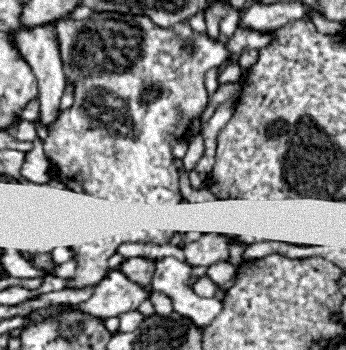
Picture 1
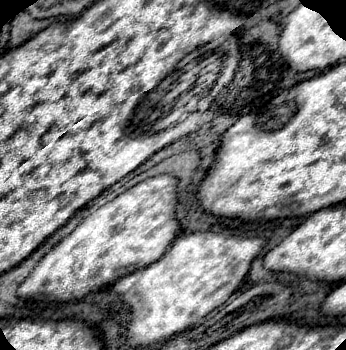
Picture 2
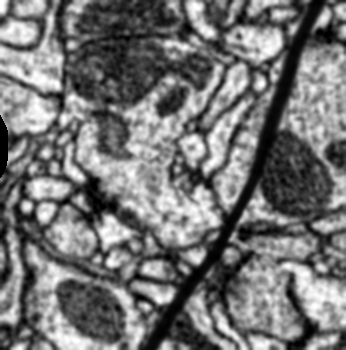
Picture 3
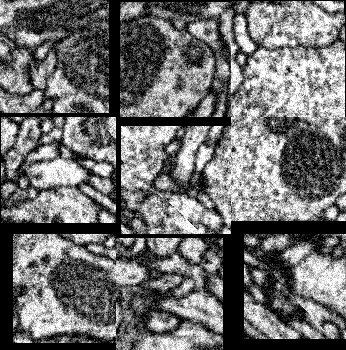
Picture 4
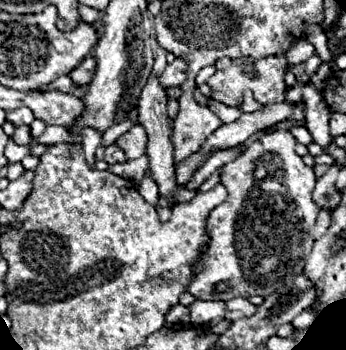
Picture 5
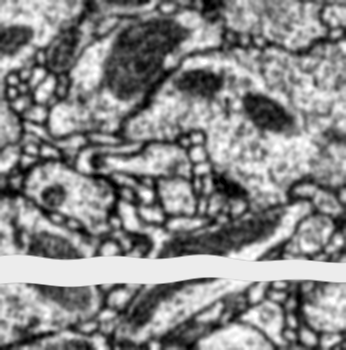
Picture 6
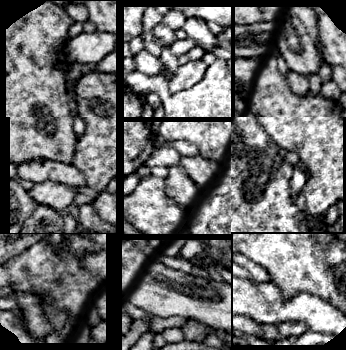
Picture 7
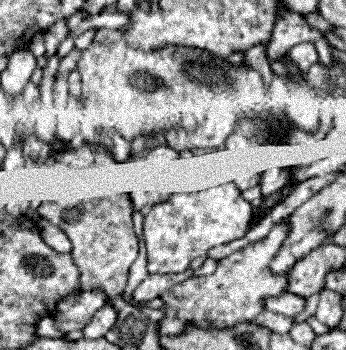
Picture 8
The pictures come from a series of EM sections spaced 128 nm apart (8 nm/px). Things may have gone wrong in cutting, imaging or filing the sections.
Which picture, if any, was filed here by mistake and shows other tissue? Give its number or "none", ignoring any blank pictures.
2

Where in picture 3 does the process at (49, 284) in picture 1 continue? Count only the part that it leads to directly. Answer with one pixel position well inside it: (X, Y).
(119, 256)

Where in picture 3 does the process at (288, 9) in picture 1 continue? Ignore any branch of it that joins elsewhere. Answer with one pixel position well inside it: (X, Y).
(255, 44)

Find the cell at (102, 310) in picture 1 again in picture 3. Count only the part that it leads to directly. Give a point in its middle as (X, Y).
(160, 294)

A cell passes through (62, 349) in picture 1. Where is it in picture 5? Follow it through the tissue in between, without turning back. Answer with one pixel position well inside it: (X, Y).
(231, 8)

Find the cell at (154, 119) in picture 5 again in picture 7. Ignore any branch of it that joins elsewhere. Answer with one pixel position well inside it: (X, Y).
(60, 197)

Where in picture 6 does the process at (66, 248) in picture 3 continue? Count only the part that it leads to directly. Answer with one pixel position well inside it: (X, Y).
(54, 185)

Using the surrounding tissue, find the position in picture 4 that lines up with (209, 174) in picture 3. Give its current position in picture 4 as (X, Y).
(204, 175)

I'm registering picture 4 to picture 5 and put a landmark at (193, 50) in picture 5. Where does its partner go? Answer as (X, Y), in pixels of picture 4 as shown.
(107, 268)

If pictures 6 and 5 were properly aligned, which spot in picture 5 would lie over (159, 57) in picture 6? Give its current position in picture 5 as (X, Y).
(243, 257)

